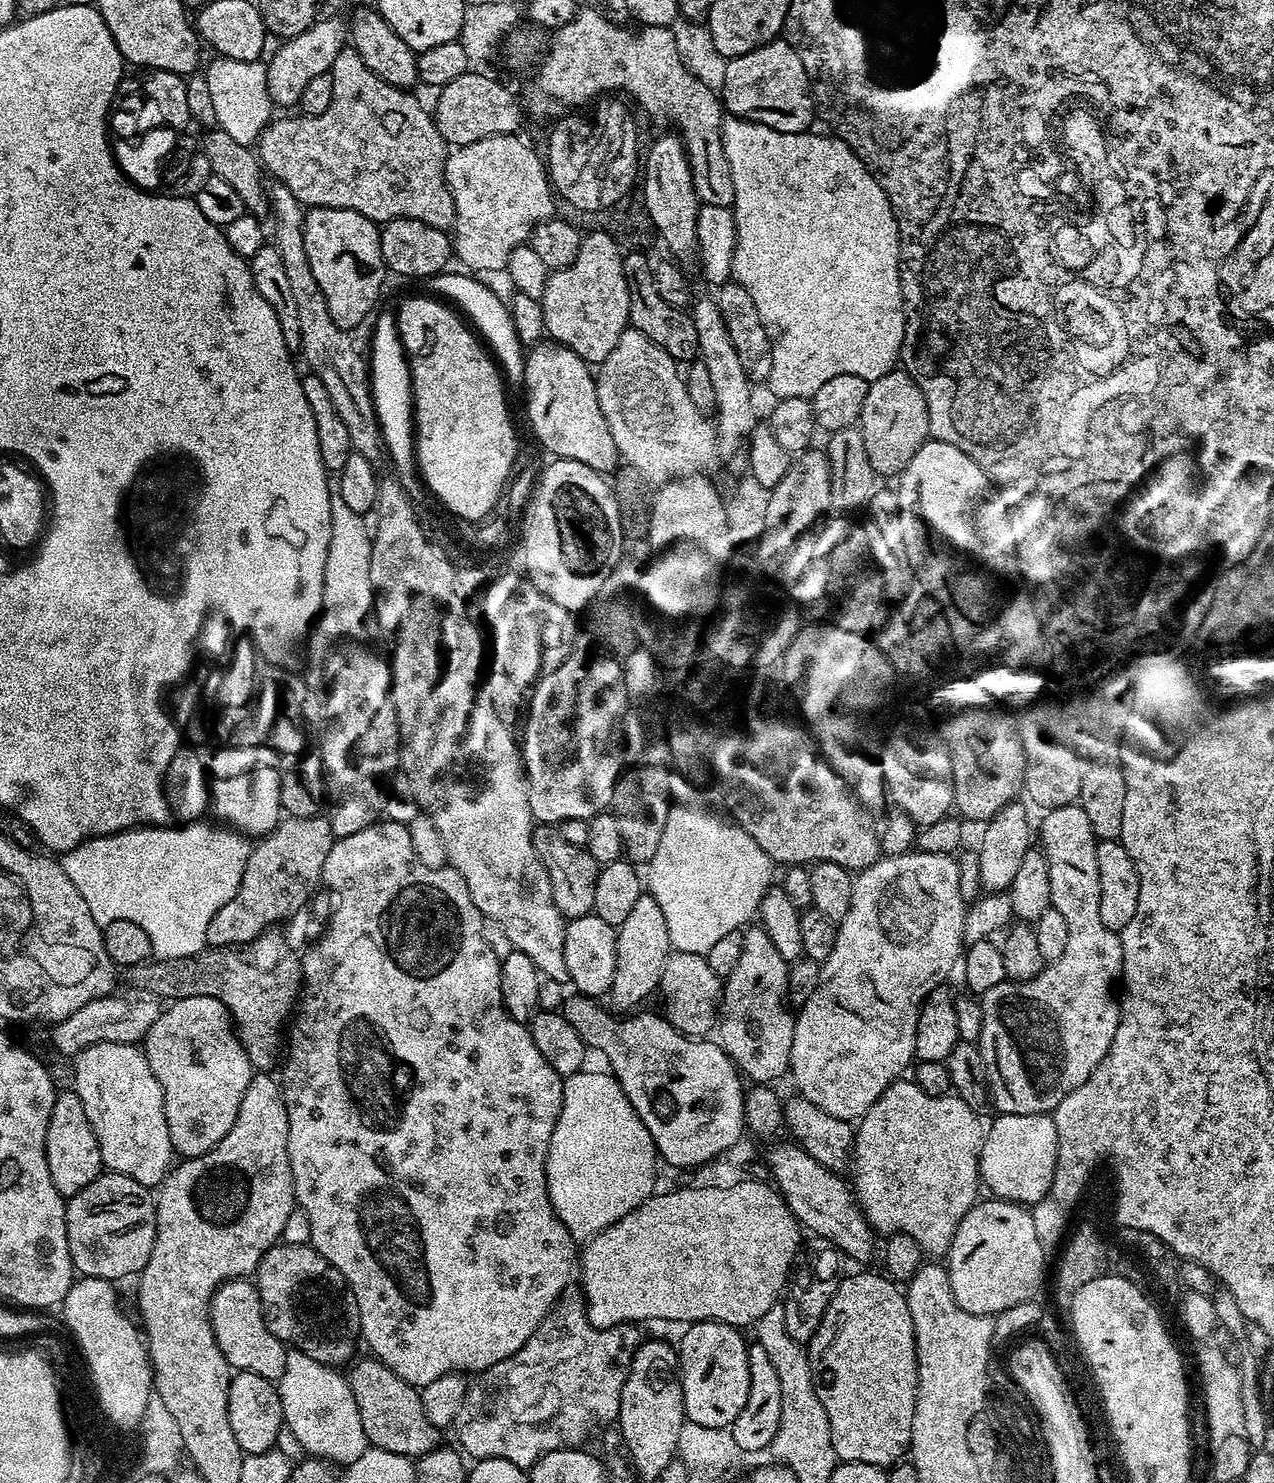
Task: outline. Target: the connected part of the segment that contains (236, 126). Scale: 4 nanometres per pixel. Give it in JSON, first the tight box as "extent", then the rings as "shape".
{"extent":[203,58,274,146],"shape":[[[216,58],[213,61],[208,72],[203,73],[203,77],[206,86],[210,86],[216,124],[220,130],[230,134],[234,141],[249,146],[255,145],[260,139],[262,130],[274,116],[274,105],[266,86],[267,63],[260,60],[238,62],[223,58]]]}

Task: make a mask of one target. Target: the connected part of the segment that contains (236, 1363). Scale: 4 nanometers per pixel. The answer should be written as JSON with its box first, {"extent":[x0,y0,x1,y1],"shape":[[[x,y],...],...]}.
{"extent":[212,1279,289,1382],"shape":[[[251,1279],[228,1280],[217,1288],[216,1293],[212,1295],[212,1329],[214,1338],[218,1342],[218,1350],[222,1350],[229,1368],[236,1372],[258,1374],[273,1382],[278,1382],[282,1378],[282,1374],[286,1374],[286,1358],[289,1349],[286,1347],[285,1341],[270,1334],[264,1321],[264,1308],[260,1304],[260,1295],[256,1292],[256,1285]]]}

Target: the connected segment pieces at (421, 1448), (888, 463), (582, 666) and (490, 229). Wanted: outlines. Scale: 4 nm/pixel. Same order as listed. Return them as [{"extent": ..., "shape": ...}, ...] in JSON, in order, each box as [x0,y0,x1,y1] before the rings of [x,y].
[{"extent":[346,1359,441,1458],"shape":[[[357,1359],[347,1369],[346,1379],[354,1394],[354,1402],[358,1402],[358,1414],[362,1414],[362,1430],[366,1430],[369,1445],[409,1458],[419,1458],[441,1447],[441,1429],[436,1428],[430,1418],[426,1418],[419,1391],[398,1378],[398,1374],[394,1374],[394,1370],[390,1370],[380,1360],[367,1359]]]},{"extent":[858,370,930,477],"shape":[[[903,370],[887,372],[882,378],[871,381],[866,390],[866,402],[862,402],[858,427],[862,442],[866,442],[866,458],[870,458],[877,477],[899,477],[906,466],[910,466],[910,458],[930,439],[926,398],[922,398],[918,382]]]},{"extent":[522,651,630,826],"shape":[[[572,651],[562,666],[543,673],[530,688],[526,719],[522,724],[522,755],[524,774],[528,777],[530,814],[540,826],[559,826],[570,818],[592,820],[611,805],[622,775],[622,725],[630,708],[624,670],[619,659],[592,652]]]},{"extent":[444,135,554,274],"shape":[[[519,135],[510,136],[491,136],[490,138],[482,138],[478,142],[470,142],[469,144],[461,144],[453,147],[448,154],[448,161],[444,164],[444,177],[448,183],[448,189],[454,200],[454,210],[456,211],[456,223],[454,231],[451,233],[452,250],[455,259],[461,260],[465,264],[465,269],[471,270],[476,274],[484,274],[480,272],[500,272],[503,273],[508,267],[508,255],[522,243],[525,243],[531,237],[532,232],[536,229],[536,225],[541,224],[543,220],[552,219],[552,210],[554,207],[554,189],[549,181],[549,175],[546,171],[545,161],[527,144],[524,140],[519,140]]]}]

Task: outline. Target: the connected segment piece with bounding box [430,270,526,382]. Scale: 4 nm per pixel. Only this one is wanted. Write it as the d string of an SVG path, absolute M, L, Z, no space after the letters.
M445 270L431 277L430 284L432 284L433 288L431 291L435 293L437 297L451 302L467 317L471 327L479 333L483 343L490 349L491 355L494 357L501 373L503 373L509 381L511 381L510 379L516 380L516 382L523 381L524 357L526 352L520 343L518 334L514 330L514 322L512 321L509 305L505 303L505 301L503 304L503 302L480 281L483 279L477 278L472 274L465 274L463 271L460 271L461 273L452 271L453 270Z

